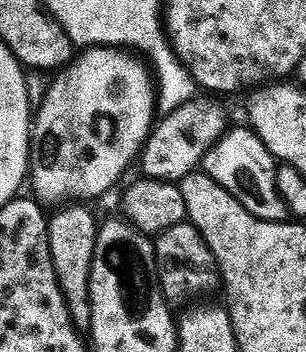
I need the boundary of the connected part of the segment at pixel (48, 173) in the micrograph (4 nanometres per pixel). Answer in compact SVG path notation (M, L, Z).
M89 47L81 50L67 67L55 72L53 79L56 80L49 85L40 107L38 103L34 111L30 187L32 183L35 198L44 205L100 199L127 173L128 166L137 162L144 142L152 133L152 110L155 112L158 107L153 72L127 50Z

